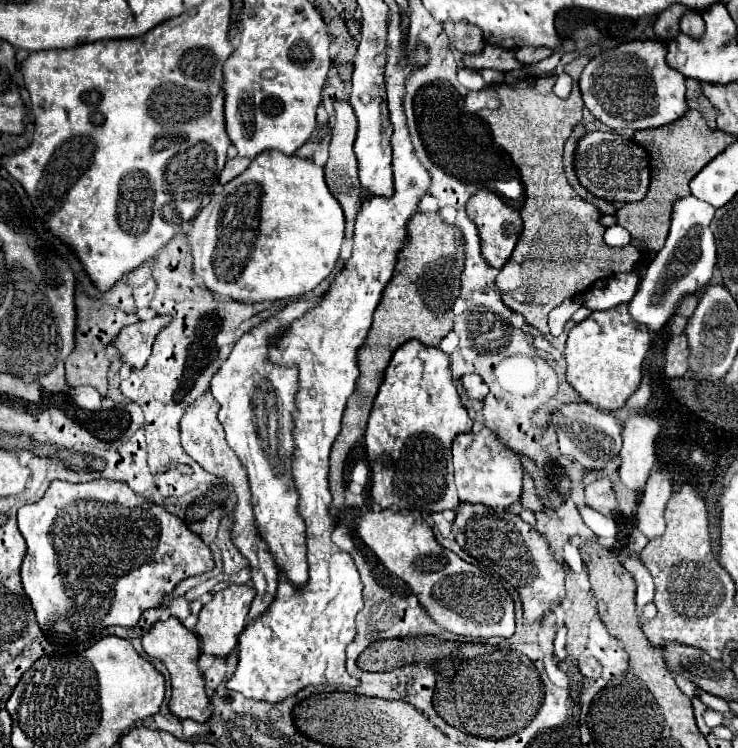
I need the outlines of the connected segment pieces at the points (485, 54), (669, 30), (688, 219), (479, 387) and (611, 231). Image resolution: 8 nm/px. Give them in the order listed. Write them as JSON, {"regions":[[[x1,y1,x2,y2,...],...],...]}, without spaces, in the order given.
{"regions":[[[485,44,485,48,479,54,463,54,463,64,473,70,493,68,499,72,511,72,511,70,523,68,523,64,515,58,513,50,505,50,493,44]],[[675,4,675,6,669,6,667,10,663,10,655,22,655,32,657,36,661,36,663,42,667,42,671,38,671,34,675,36,677,30,679,30,679,18,681,14,685,14,689,8,683,6,683,4]],[[693,194,685,198,677,198,673,202,671,228,669,228,667,242,663,250,659,250,659,254,649,264,645,278,641,280,637,288,637,294,629,302,631,316,637,322,647,324,649,330,655,330,655,332,661,330,665,322,675,314,675,306,679,298,683,298,685,294,695,294,701,286,709,284,715,262,717,262,715,238,709,228,713,216,715,216,715,208,695,198]],[[465,374,461,378,461,384,463,384,463,390,465,390,467,398,471,398,471,400,483,400,489,392,487,384,477,374]],[[609,226,605,230,605,244,609,246,627,246,631,242,631,234,627,234,627,230,623,226]]]}

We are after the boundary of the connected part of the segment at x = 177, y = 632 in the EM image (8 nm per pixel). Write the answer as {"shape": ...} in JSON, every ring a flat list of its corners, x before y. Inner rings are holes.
{"shape":[[169,618,165,622,155,622,155,626,143,634,143,652,155,660,161,660,169,672,171,678,171,702,169,708,177,718,191,718,195,722,205,722,211,716,209,698,205,694,203,686,203,676,197,668,197,658,199,658,199,638,195,632,187,630,181,620]]}

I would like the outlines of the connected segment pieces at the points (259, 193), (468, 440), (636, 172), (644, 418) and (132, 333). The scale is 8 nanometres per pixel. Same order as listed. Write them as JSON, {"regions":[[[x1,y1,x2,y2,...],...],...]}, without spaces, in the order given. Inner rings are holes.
{"regions":[[[269,150,261,152,243,174,223,184,211,196,211,202,193,220,193,228,187,232,187,244,193,254,195,274,201,276,213,294,237,302,265,302,303,296,317,288,335,268,343,230,343,210,329,194,323,168,313,164,313,160]],[[483,428,477,434,473,432,459,434,453,440,451,454,455,468,455,486,461,502,483,504,493,510,503,510,521,498,521,486,523,486,521,460,515,452,511,452,509,446,499,442,495,434,491,434,491,430]],[[587,132,575,148,575,174,581,186,597,198,607,202,639,202,649,186,649,158,647,152,631,140,623,140,617,132]],[[645,412,629,416,623,428,619,476,621,482,637,496,643,494,645,482,655,466,655,438,659,432,661,426]],[[157,316,147,322,125,326,111,344,119,350,123,362,127,362,135,370,141,370,147,358,151,356,151,346,155,342,155,336,167,322,169,322,167,316]]]}

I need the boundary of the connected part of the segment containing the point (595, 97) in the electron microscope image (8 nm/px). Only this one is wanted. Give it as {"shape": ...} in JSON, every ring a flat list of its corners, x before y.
{"shape":[[633,40,591,58,581,74,581,94,589,112,611,130,659,128,687,112,685,78,665,62,665,44]]}

